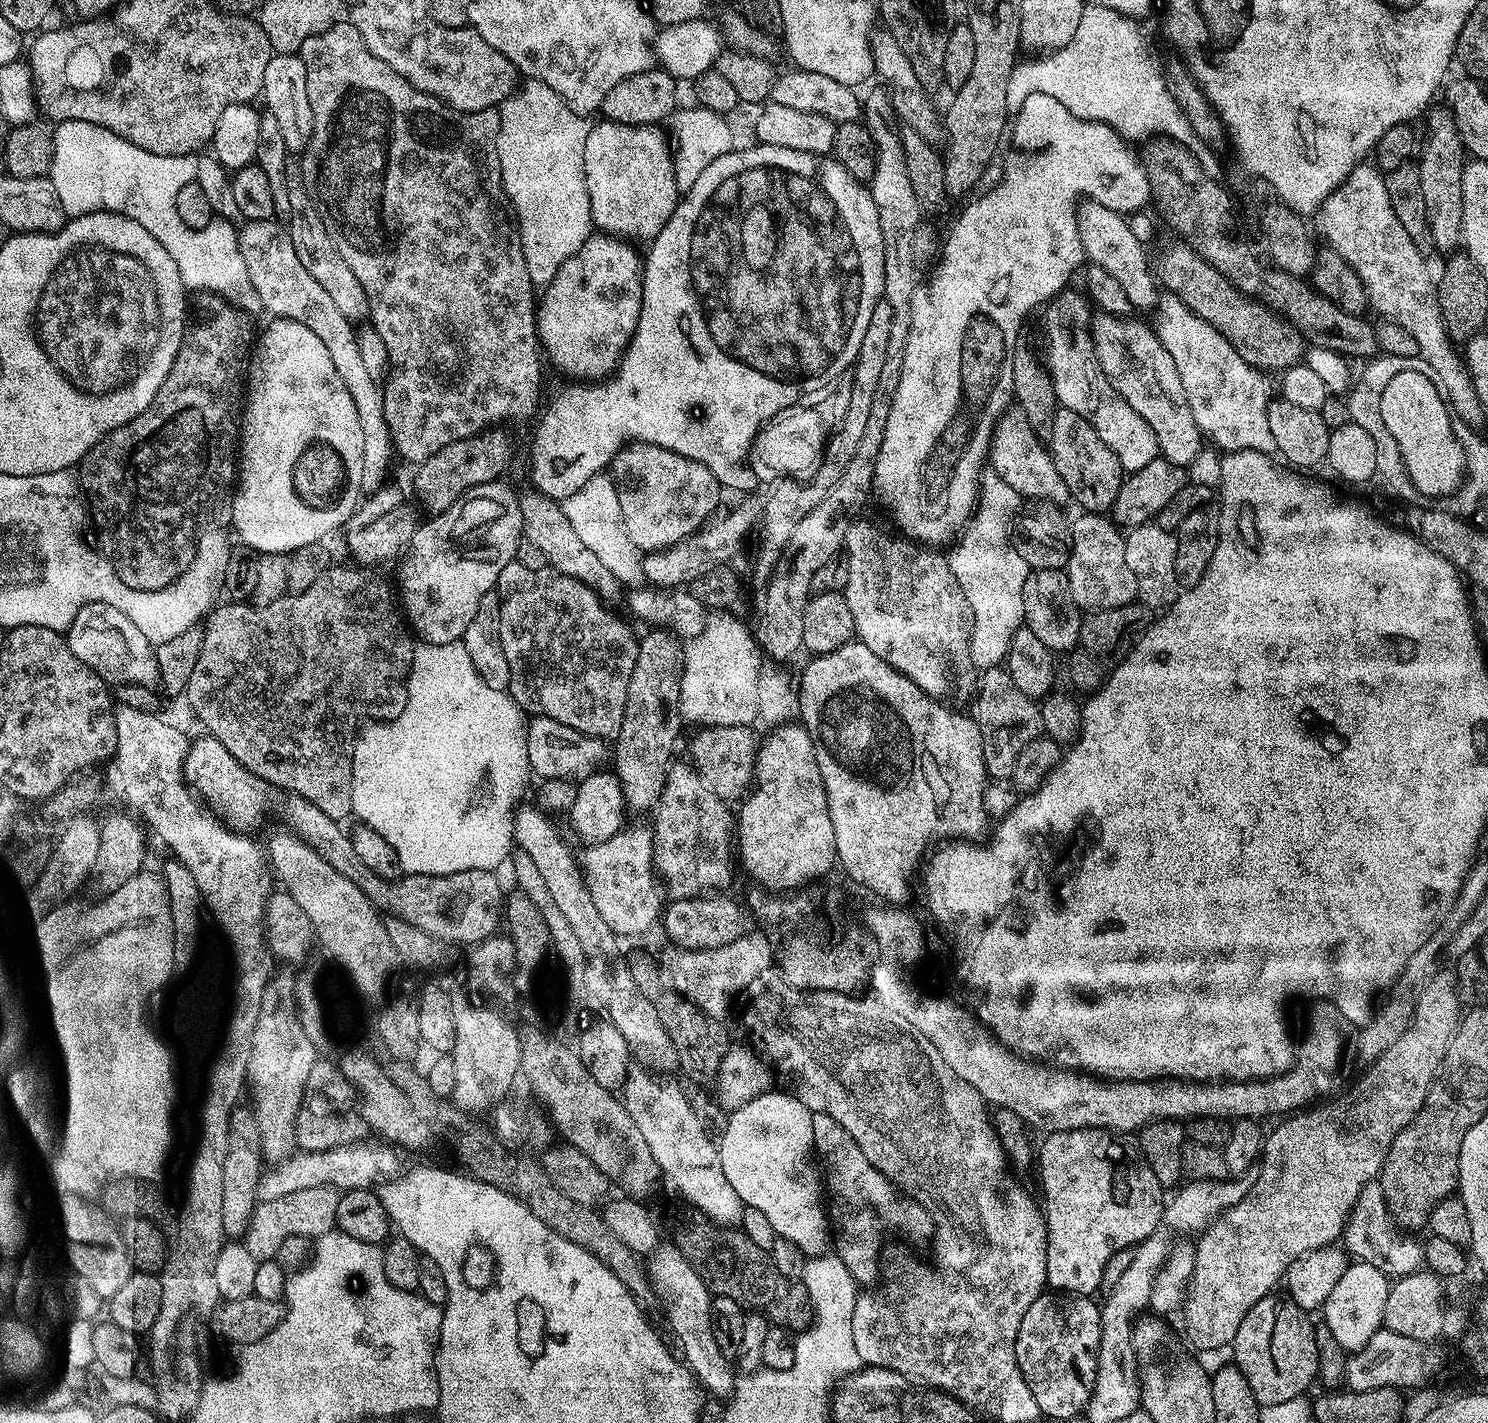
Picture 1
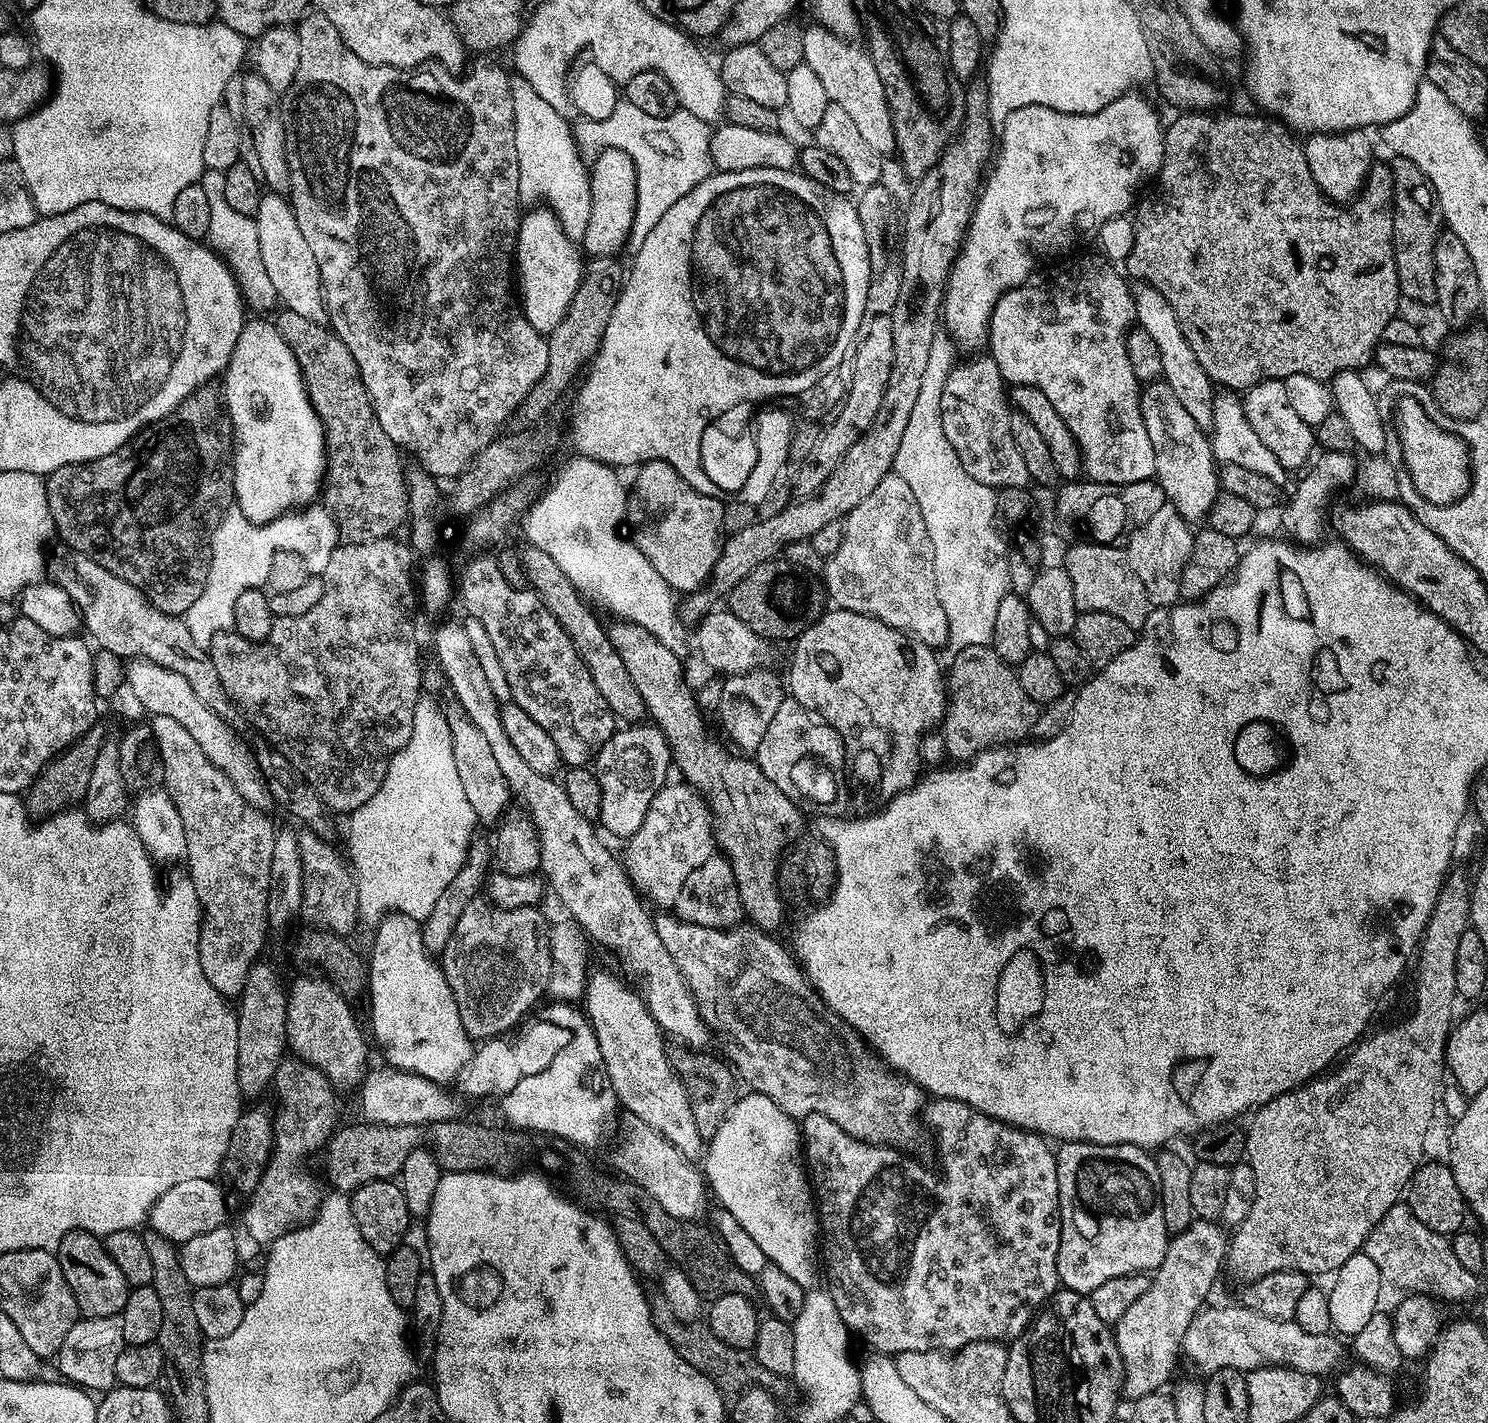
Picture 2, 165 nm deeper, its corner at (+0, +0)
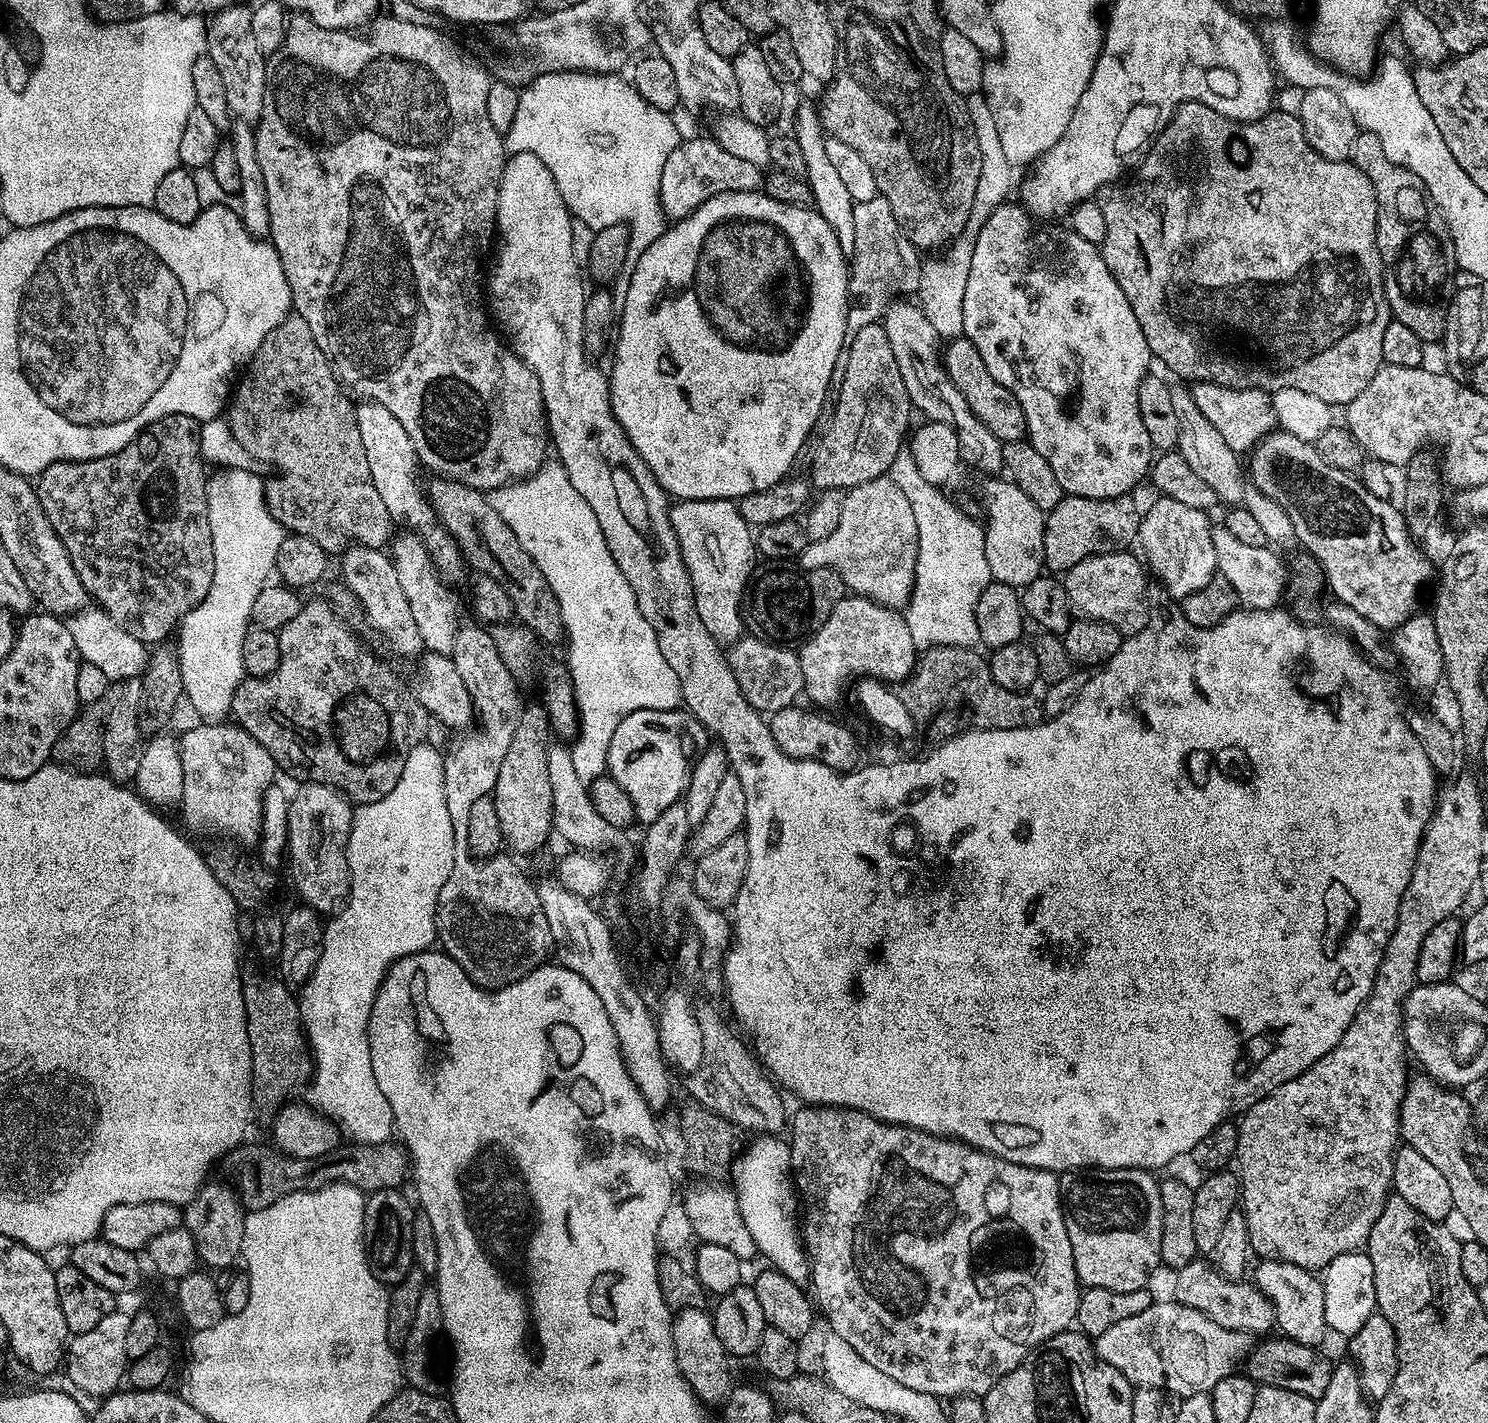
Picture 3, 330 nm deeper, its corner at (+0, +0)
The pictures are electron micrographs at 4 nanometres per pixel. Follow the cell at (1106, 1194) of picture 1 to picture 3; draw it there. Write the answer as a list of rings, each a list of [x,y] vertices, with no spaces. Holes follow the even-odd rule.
[[[1082,1168],[1075,1172],[1065,1172],[1060,1176],[1060,1195],[1064,1202],[1064,1221],[1066,1234],[1070,1234],[1070,1250],[1074,1250],[1074,1270],[1084,1288],[1105,1288],[1106,1290],[1138,1290],[1148,1288],[1148,1279],[1155,1268],[1161,1267],[1160,1247],[1162,1246],[1162,1198],[1157,1177],[1142,1168]]]

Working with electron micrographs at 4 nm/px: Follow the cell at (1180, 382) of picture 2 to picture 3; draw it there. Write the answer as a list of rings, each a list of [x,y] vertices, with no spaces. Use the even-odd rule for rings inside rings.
[[[1183,383],[1172,384],[1170,399],[1173,402],[1174,410],[1178,413],[1180,429],[1176,448],[1182,457],[1190,464],[1194,473],[1198,474],[1211,490],[1214,490],[1221,505],[1243,505],[1246,491],[1246,468],[1241,457],[1234,450],[1230,450],[1230,446],[1226,446],[1225,440],[1222,439],[1222,434],[1218,434],[1218,430],[1214,430],[1214,426],[1210,426],[1210,418],[1206,418],[1206,414],[1202,414],[1202,410],[1196,405],[1196,399],[1192,397],[1191,391]]]

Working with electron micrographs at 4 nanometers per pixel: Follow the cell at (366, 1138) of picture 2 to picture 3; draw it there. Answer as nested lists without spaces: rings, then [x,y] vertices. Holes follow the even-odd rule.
[[[242,1142],[237,1148],[231,1148],[222,1158],[224,1164],[223,1179],[234,1189],[240,1197],[240,1205],[248,1212],[257,1212],[274,1202],[278,1198],[287,1196],[299,1196],[301,1192],[317,1192],[323,1188],[331,1188],[334,1184],[349,1184],[360,1189],[365,1194],[371,1194],[383,1188],[401,1187],[403,1180],[407,1181],[410,1176],[410,1157],[399,1143],[389,1142],[387,1144],[357,1144],[353,1143],[352,1148],[337,1147],[335,1152],[327,1152],[318,1158],[294,1158],[287,1156],[275,1146],[264,1144],[248,1144]]]

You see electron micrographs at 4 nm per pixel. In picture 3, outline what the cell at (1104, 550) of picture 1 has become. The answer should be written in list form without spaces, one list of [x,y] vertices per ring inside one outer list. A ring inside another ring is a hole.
[[[1132,550],[1103,552],[1097,556],[1086,558],[1082,562],[1078,562],[1073,568],[1063,573],[1064,589],[1070,598],[1070,606],[1073,613],[1077,617],[1086,620],[1101,620],[1102,622],[1106,622],[1118,629],[1121,636],[1125,638],[1138,635],[1148,621],[1148,590],[1150,581],[1148,581],[1149,573],[1146,571],[1141,557],[1137,553],[1136,556],[1132,553]]]

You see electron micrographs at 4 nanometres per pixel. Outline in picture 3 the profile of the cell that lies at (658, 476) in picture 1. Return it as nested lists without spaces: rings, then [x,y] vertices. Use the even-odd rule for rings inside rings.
[[[732,498],[676,500],[668,517],[678,538],[680,557],[690,574],[692,598],[702,626],[706,626],[717,644],[735,644],[746,632],[740,615],[740,599],[758,564],[753,529],[744,521],[737,501]]]

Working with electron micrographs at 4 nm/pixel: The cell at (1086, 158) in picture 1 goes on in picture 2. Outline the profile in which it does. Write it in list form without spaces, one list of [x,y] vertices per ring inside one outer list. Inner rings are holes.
[[[1136,90],[1127,92],[1094,114],[1075,116],[1031,104],[1014,110],[1014,114],[1006,118],[1001,131],[1004,133],[998,136],[996,165],[994,160],[983,181],[972,222],[944,291],[942,324],[952,339],[968,348],[983,349],[988,342],[990,318],[998,298],[1011,288],[1029,283],[1031,276],[1028,275],[1036,264],[1036,256],[1056,256],[1070,251],[1076,239],[1088,240],[1091,236],[1093,239],[1109,218],[1123,216],[1133,207],[1132,195],[1143,180],[1151,181],[1159,173],[1164,157],[1165,125],[1160,124],[1155,106],[1140,94]]]

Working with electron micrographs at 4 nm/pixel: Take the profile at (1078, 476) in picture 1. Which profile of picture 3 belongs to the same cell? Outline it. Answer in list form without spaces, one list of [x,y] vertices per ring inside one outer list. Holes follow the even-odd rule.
[[[963,334],[949,339],[943,349],[942,359],[946,374],[950,374],[950,380],[954,382],[954,386],[958,386],[958,390],[966,398],[970,410],[974,410],[978,419],[1001,442],[1025,439],[1024,415],[1018,398],[1014,398],[1014,394],[1010,394],[1010,390],[1006,390],[1006,386],[1002,386],[1002,382],[997,382],[990,375],[990,370],[986,370],[986,362],[982,362],[978,350],[974,350],[974,342],[970,342]]]

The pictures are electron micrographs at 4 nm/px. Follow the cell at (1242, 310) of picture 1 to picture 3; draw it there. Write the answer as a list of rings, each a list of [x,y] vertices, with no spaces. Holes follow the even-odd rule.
[[[1183,100],[1174,110],[1170,122],[1156,135],[1148,151],[1144,153],[1134,175],[1136,175],[1136,180],[1130,181],[1129,184],[1121,183],[1119,186],[1108,186],[1099,193],[1098,203],[1102,210],[1102,218],[1106,218],[1106,238],[1103,244],[1099,245],[1099,249],[1104,256],[1110,274],[1114,274],[1114,282],[1118,282],[1118,286],[1122,286],[1122,294],[1126,294],[1126,302],[1130,302],[1130,310],[1134,310],[1134,318],[1138,318],[1138,326],[1142,326],[1142,334],[1146,334],[1146,346],[1150,346],[1153,357],[1157,361],[1161,360],[1176,375],[1176,378],[1184,382],[1205,380],[1231,388],[1262,388],[1265,390],[1293,388],[1294,390],[1303,390],[1306,394],[1314,394],[1314,398],[1322,398],[1322,402],[1333,406],[1339,406],[1339,404],[1340,406],[1347,406],[1351,400],[1358,398],[1358,394],[1362,394],[1362,390],[1366,390],[1366,386],[1370,386],[1374,374],[1384,364],[1382,338],[1386,326],[1394,317],[1384,289],[1384,263],[1380,257],[1380,251],[1376,248],[1376,219],[1378,218],[1376,191],[1370,178],[1366,178],[1366,174],[1357,164],[1353,164],[1351,159],[1327,160],[1322,158],[1322,154],[1315,152],[1310,146],[1310,142],[1306,142],[1304,131],[1298,127],[1298,116],[1295,111],[1279,112],[1279,110],[1273,110],[1261,120],[1241,122],[1231,120],[1214,110],[1210,110],[1210,106],[1206,106],[1202,102]]]

